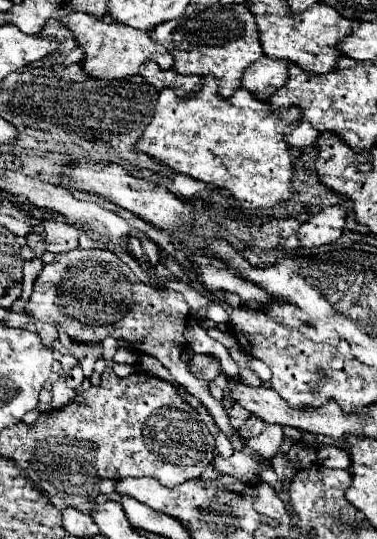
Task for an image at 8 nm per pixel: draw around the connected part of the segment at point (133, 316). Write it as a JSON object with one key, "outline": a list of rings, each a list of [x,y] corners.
{"outline":[[[73,249],[67,253],[55,255],[53,263],[43,265],[39,277],[35,279],[33,295],[27,305],[27,313],[49,323],[61,323],[67,327],[67,333],[73,341],[79,343],[93,343],[103,341],[107,335],[129,339],[133,345],[131,349],[147,353],[155,359],[159,359],[169,373],[175,377],[177,383],[181,383],[191,395],[201,399],[201,403],[207,407],[219,429],[227,435],[227,439],[233,445],[233,451],[245,451],[255,461],[259,461],[263,467],[261,481],[269,483],[275,491],[281,489],[281,481],[277,473],[271,467],[271,461],[261,457],[257,451],[253,451],[247,441],[235,431],[229,423],[227,411],[221,405],[221,401],[213,399],[209,393],[209,387],[205,381],[197,379],[187,371],[187,365],[183,363],[181,355],[185,353],[185,329],[189,319],[189,305],[185,303],[185,297],[177,291],[155,291],[153,287],[141,283],[137,275],[125,265],[115,253],[103,251],[103,249]]]}

